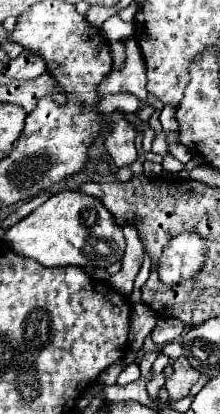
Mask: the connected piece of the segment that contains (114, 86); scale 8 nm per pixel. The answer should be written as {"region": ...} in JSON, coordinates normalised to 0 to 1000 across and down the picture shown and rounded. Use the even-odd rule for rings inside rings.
{"region":[[[577,94],[577,152],[559,171],[505,171],[441,210],[459,234],[577,220],[632,234],[650,244],[668,234],[668,186],[659,186],[659,147],[641,133],[641,118],[614,94]]]}

